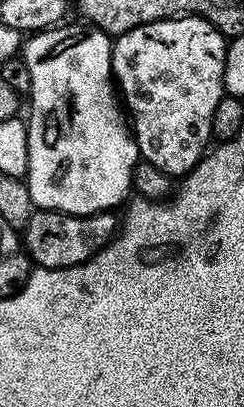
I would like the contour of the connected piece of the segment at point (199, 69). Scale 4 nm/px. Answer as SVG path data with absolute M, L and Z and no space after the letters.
M198 16L157 20L156 22L145 24L141 28L133 28L129 32L118 35L114 39L111 47L111 73L113 75L113 81L118 93L121 95L122 101L125 103L126 113L133 123L135 143L139 145L142 161L146 165L156 166L161 172L172 176L186 176L191 173L195 165L205 156L205 151L208 149L207 142L210 143L212 141L211 125L213 124L213 108L217 108L217 104L225 96L223 92L223 69L225 68L227 43L228 39L224 38L222 32L213 23L207 22Z

